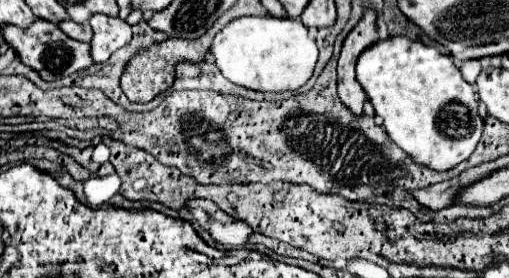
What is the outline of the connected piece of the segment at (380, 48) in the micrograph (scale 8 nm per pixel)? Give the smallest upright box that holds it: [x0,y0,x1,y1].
[356,36,484,172]

